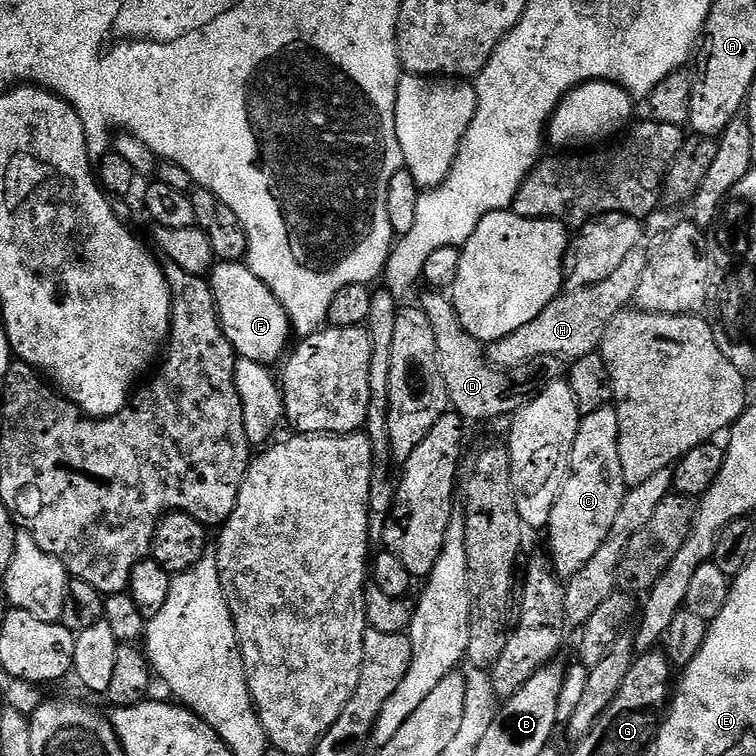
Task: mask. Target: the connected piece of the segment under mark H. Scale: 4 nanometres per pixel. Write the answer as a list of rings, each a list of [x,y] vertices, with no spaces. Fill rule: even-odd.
[[[641,246],[630,250],[622,261],[622,266],[597,284],[576,286],[573,292],[561,291],[555,300],[534,318],[534,322],[526,322],[522,330],[514,330],[514,334],[506,334],[506,338],[498,338],[487,345],[486,355],[493,368],[511,370],[520,368],[526,362],[543,356],[558,356],[571,362],[586,354],[597,351],[602,342],[602,334],[606,334],[606,326],[614,322],[618,313],[625,311],[635,301],[638,282],[642,282],[642,274],[648,265],[649,249]]]

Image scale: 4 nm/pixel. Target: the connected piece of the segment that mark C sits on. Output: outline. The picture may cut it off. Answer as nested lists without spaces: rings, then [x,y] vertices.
[[[612,406],[594,410],[594,414],[583,417],[578,426],[570,453],[572,473],[556,492],[546,529],[547,551],[556,575],[561,578],[578,574],[578,570],[598,554],[598,546],[606,542],[606,534],[610,534],[610,526],[614,526],[614,518],[618,518],[618,510],[622,510],[626,478],[622,474],[622,458],[618,458],[619,437],[618,414]]]

